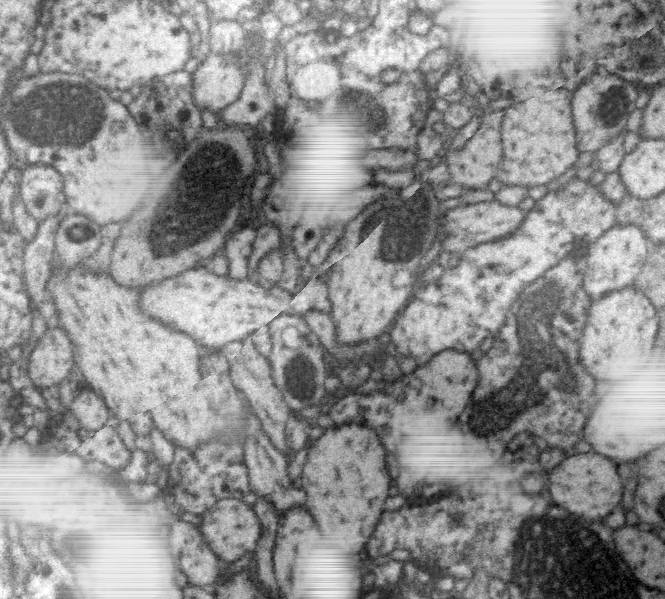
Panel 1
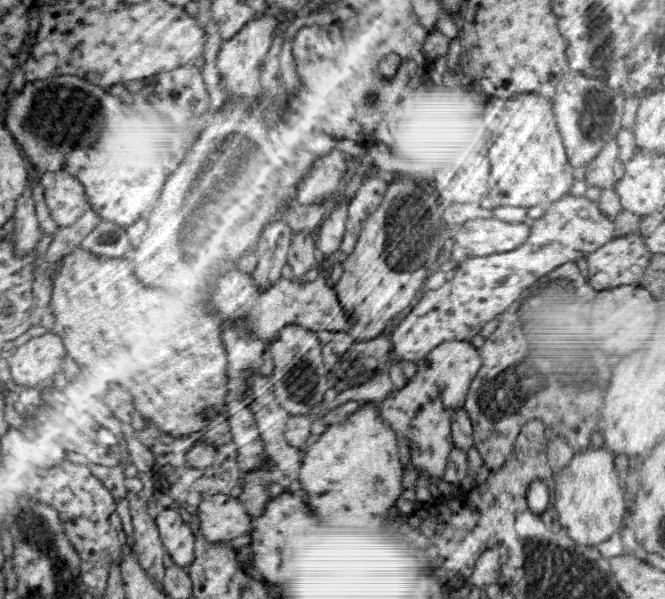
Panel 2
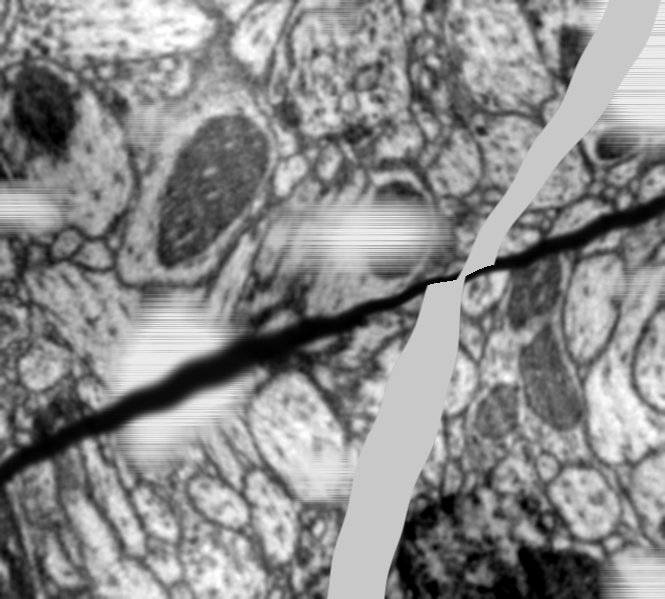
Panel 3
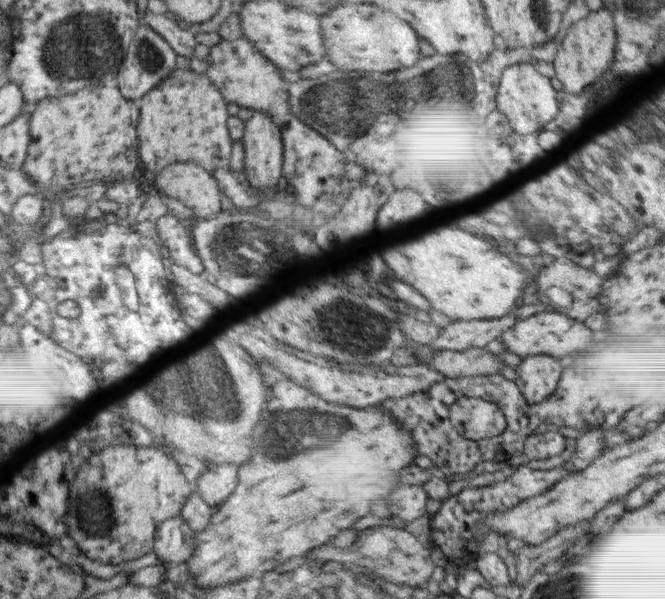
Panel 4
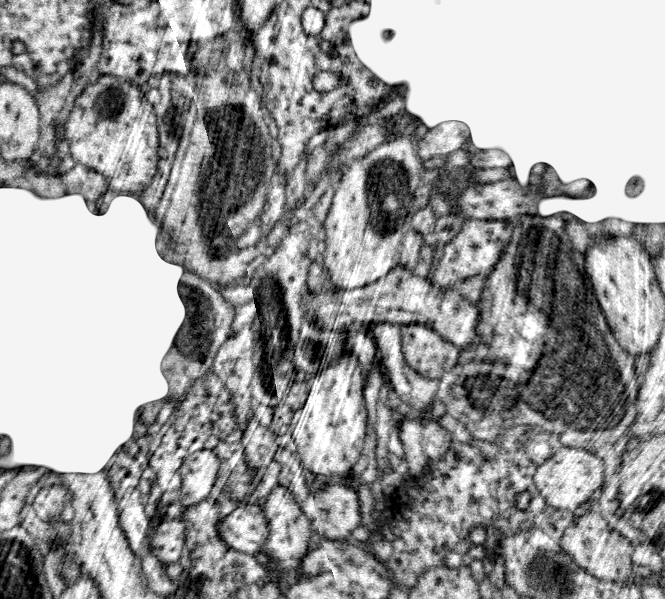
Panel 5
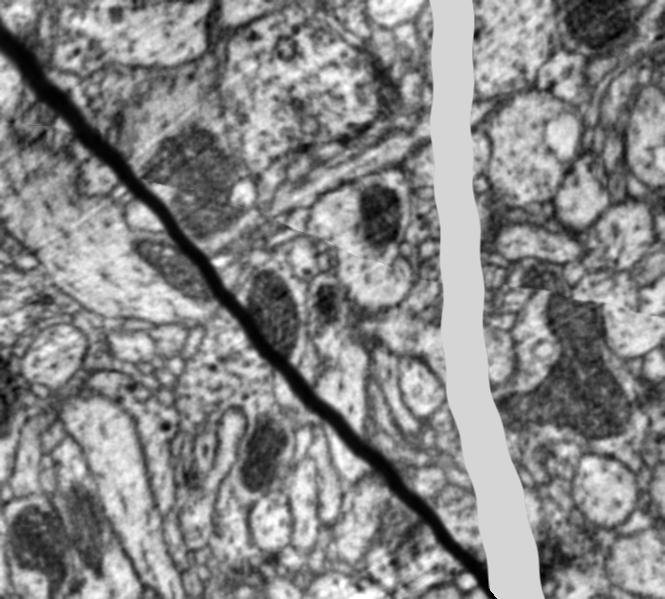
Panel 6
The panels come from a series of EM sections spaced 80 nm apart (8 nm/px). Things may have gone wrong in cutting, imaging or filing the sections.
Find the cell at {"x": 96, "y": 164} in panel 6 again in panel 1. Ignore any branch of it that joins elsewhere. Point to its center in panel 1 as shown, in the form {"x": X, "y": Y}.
{"x": 42, "y": 187}

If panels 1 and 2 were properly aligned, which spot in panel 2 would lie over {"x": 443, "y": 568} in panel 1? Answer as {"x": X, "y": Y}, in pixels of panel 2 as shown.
{"x": 462, "y": 584}

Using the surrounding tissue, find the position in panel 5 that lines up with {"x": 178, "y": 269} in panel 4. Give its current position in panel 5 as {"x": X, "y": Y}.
{"x": 360, "y": 131}

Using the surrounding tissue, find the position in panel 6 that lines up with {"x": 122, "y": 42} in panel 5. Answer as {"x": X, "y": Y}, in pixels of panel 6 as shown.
{"x": 66, "y": 42}

